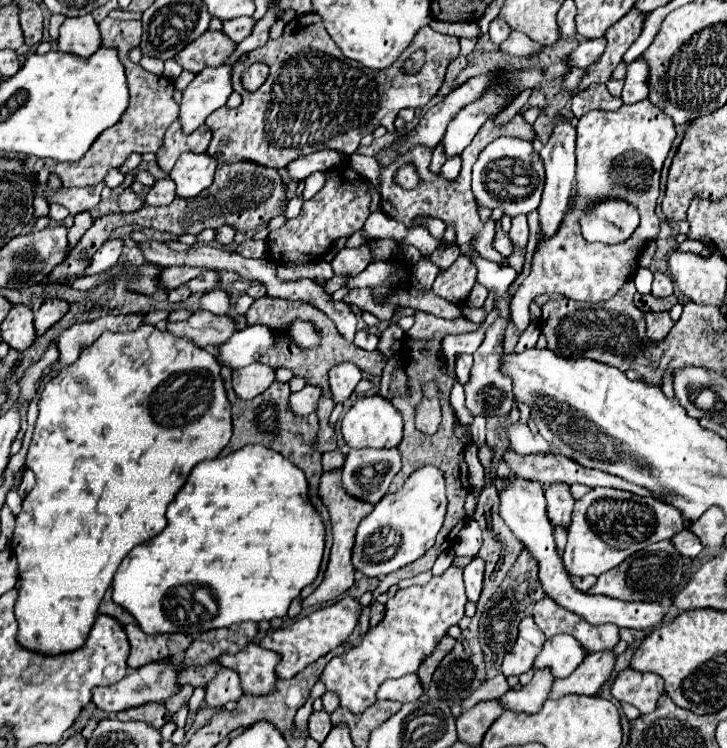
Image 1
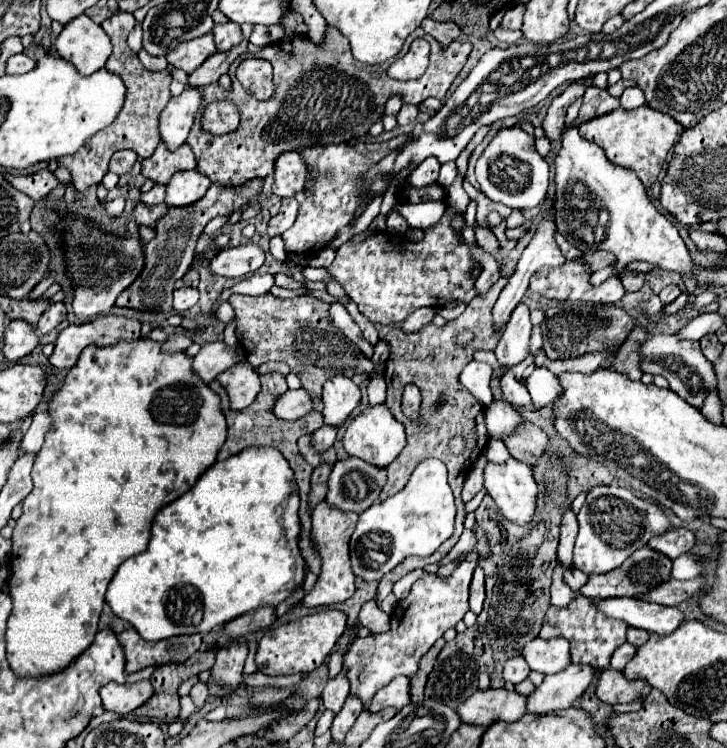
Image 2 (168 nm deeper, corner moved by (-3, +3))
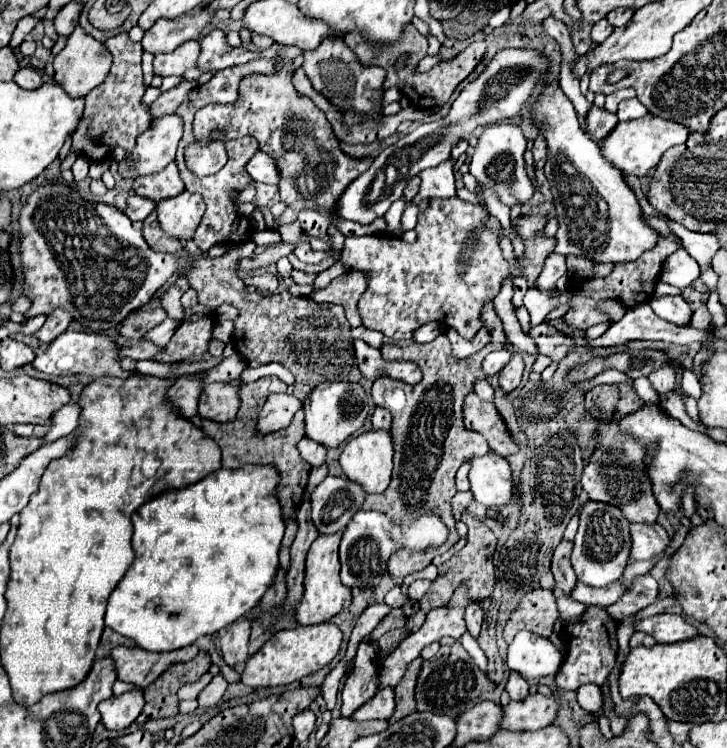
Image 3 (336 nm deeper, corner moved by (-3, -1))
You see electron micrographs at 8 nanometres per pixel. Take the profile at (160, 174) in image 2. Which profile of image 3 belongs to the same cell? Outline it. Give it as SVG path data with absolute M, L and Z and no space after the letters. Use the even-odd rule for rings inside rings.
M170 163L166 169L162 169L156 175L148 175L148 177L138 177L134 181L134 193L140 197L146 197L154 203L168 199L168 197L176 197L184 191L184 183L178 175L176 163Z

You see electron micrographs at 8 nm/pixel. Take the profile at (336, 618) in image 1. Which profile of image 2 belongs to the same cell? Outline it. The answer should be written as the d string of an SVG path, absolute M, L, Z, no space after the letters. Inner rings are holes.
M324 609L320 613L306 615L298 621L278 625L270 629L258 643L256 665L266 675L294 675L318 669L332 653L336 641L346 631L346 613L340 609Z

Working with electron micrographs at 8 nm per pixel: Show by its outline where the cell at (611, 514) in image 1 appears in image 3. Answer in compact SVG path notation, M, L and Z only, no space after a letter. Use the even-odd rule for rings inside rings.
M588 501L584 505L584 509L580 511L580 527L570 555L570 563L574 567L578 581L590 587L606 587L608 583L614 583L622 577L630 555L628 525L630 525L628 519L614 505L594 503L594 501Z

